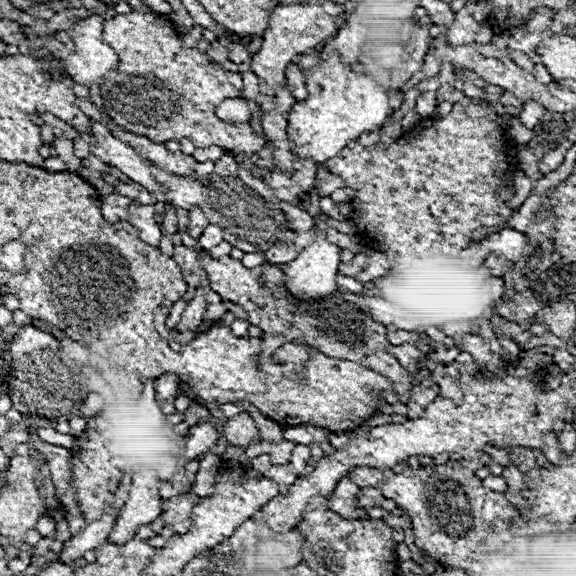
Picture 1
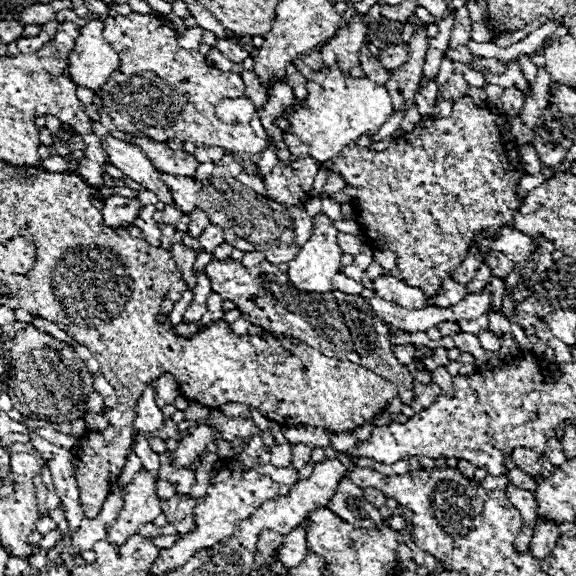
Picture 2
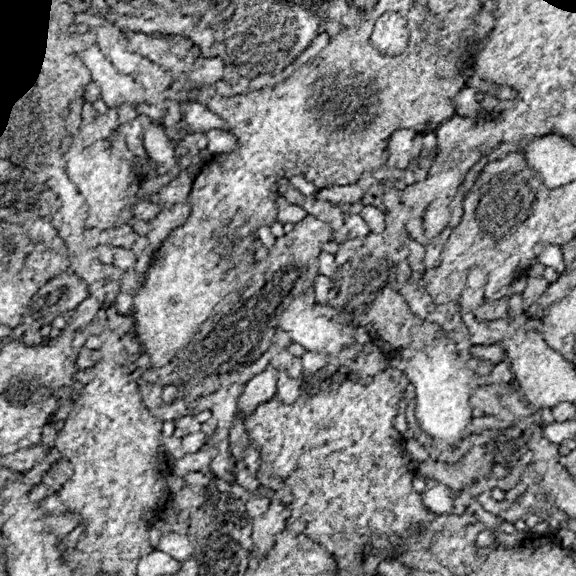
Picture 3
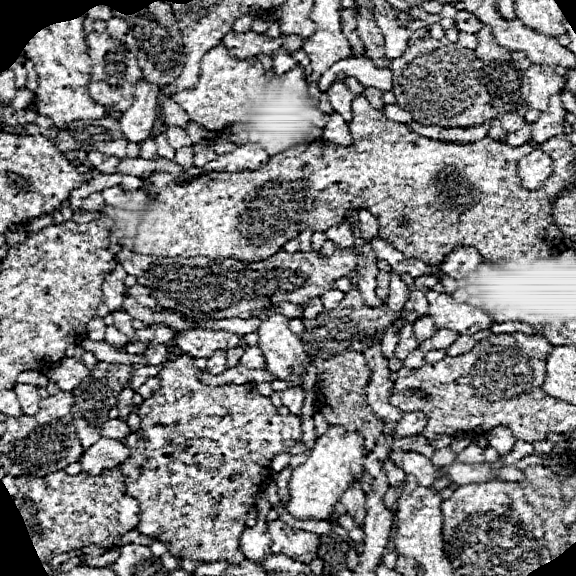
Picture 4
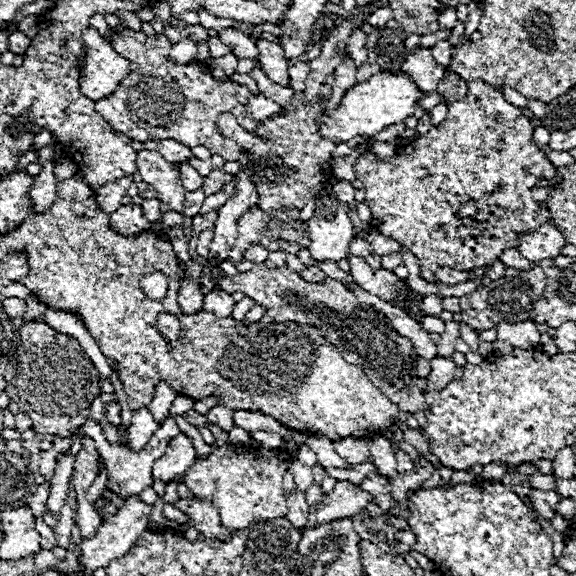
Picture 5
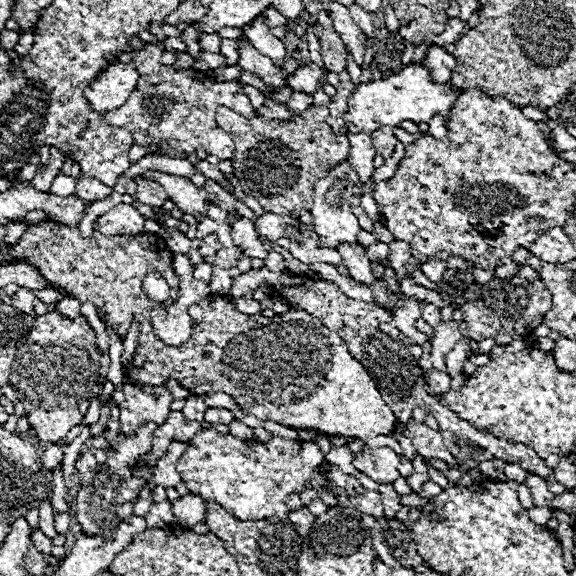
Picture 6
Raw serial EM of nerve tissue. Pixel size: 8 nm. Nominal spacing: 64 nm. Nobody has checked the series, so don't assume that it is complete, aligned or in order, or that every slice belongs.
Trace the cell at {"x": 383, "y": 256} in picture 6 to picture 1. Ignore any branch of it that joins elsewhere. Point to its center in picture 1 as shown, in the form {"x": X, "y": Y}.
{"x": 342, "y": 241}

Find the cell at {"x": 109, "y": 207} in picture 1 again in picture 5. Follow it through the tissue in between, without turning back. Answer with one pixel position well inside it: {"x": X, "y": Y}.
{"x": 129, "y": 221}

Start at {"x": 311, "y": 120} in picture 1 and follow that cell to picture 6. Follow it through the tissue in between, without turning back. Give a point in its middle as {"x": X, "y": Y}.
{"x": 411, "y": 96}

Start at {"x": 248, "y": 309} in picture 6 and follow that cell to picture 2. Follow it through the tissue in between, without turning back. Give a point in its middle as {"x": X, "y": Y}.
{"x": 215, "y": 312}

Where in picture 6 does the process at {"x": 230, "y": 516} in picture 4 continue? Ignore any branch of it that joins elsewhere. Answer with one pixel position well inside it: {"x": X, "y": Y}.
{"x": 491, "y": 187}

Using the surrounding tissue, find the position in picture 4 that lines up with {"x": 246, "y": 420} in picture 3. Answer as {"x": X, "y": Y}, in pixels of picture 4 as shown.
{"x": 167, "y": 357}

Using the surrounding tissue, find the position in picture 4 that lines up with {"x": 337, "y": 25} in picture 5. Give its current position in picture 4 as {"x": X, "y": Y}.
{"x": 386, "y": 537}

